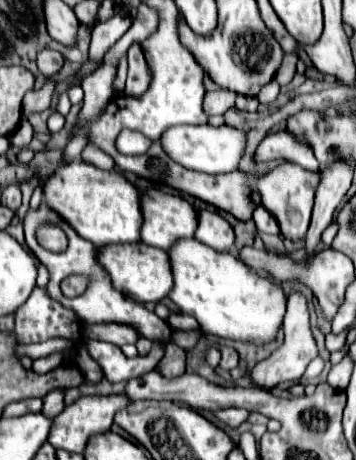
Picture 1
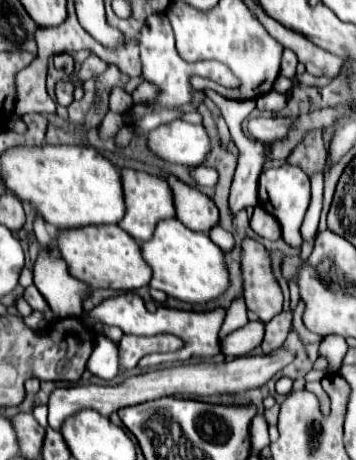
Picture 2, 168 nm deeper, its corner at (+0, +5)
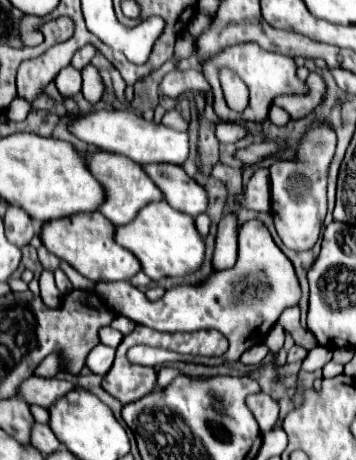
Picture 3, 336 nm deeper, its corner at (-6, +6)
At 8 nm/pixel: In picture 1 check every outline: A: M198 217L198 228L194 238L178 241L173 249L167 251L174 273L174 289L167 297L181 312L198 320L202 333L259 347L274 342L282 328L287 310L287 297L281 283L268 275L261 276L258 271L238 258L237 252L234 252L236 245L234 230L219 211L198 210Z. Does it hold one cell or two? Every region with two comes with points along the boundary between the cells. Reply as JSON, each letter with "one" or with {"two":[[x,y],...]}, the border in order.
{"A":{"two":[[194,239],[205,243],[217,251],[233,251]]}}

